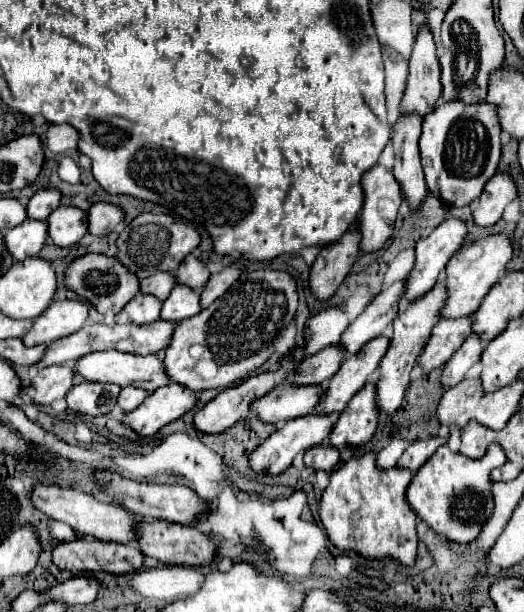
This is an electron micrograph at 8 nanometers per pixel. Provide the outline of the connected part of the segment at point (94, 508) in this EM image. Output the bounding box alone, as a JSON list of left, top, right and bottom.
[31,485,137,543]

